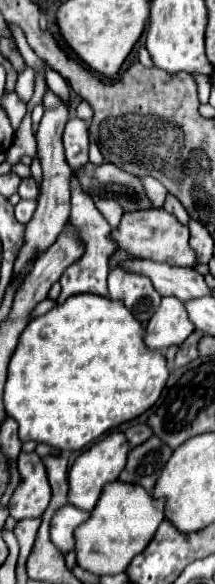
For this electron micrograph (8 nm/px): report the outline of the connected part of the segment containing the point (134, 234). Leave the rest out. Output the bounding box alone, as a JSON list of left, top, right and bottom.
[112,208,198,266]

